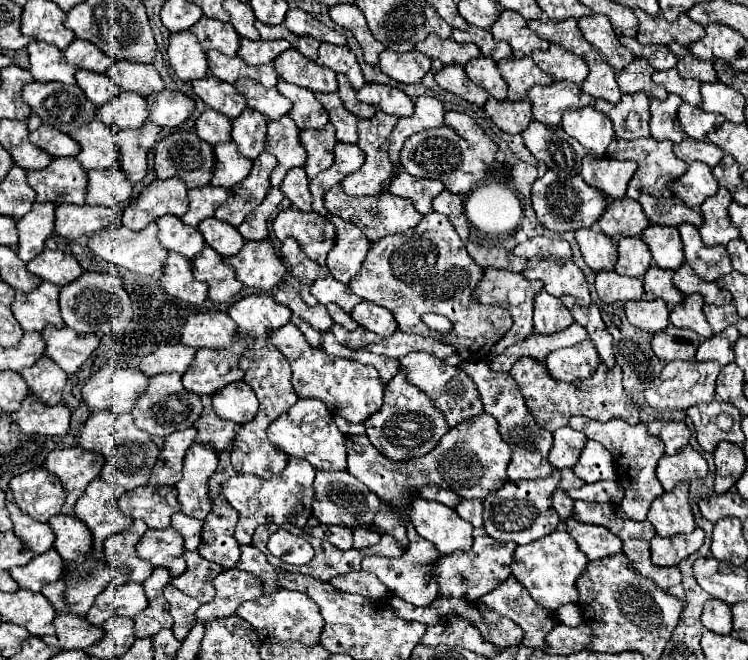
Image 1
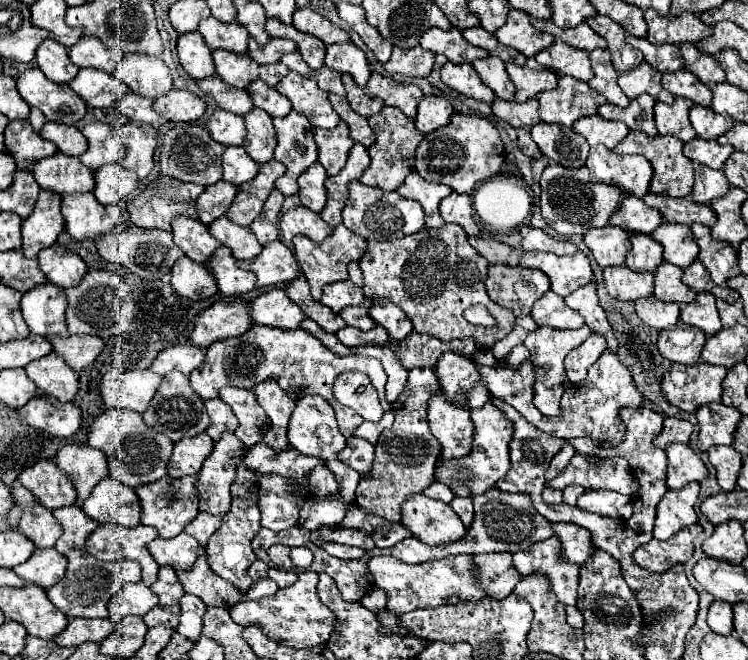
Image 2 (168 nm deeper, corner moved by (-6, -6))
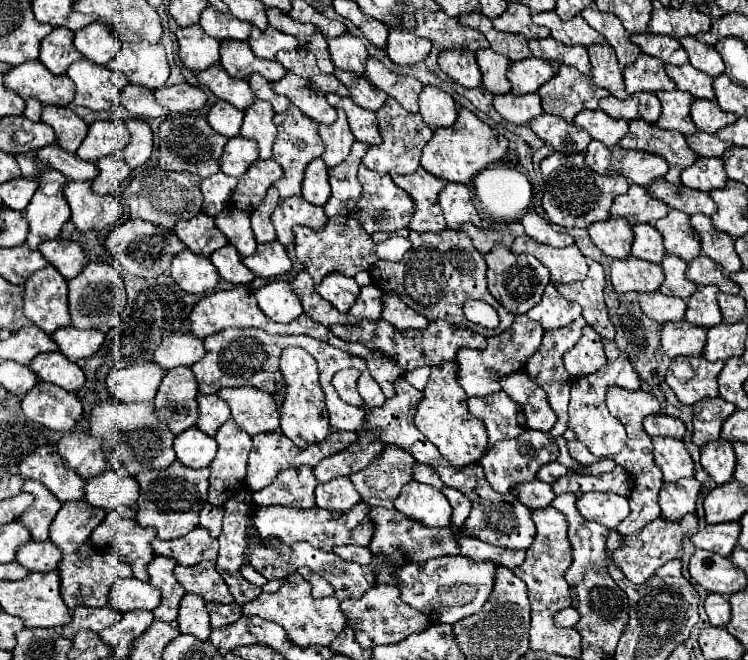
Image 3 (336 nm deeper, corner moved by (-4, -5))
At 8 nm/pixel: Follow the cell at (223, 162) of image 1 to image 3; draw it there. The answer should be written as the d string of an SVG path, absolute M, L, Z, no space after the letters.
M236 136L236 138L230 138L224 146L224 154L220 158L220 170L224 174L240 178L256 158L258 158L256 142Z

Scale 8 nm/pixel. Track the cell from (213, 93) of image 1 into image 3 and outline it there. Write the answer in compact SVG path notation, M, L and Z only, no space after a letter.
M214 64L204 72L198 72L198 80L202 86L206 86L218 98L236 106L238 110L244 110L256 100L254 92L250 90L250 84L246 80L230 76L220 64Z

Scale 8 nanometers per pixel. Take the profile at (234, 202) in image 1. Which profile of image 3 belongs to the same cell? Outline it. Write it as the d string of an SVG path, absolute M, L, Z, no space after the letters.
M258 158L256 162L252 162L252 166L240 176L238 186L236 186L234 194L232 194L234 206L240 206L242 210L246 210L246 208L254 210L262 202L266 190L282 174L284 172L282 172L280 164L276 160L272 160L272 158L270 160L260 160Z

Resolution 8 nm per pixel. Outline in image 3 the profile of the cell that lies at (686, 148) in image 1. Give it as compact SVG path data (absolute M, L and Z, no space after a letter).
M696 130L692 136L686 138L688 146L702 158L710 158L710 156L722 156L726 148L730 148L732 144L728 142L722 142L716 134L708 134L708 132L702 132L702 130Z

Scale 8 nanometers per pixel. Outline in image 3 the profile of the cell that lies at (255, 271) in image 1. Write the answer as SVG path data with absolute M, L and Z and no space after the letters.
M274 240L266 244L258 244L256 254L242 258L242 264L260 278L276 278L292 270L292 262L286 254L286 248Z

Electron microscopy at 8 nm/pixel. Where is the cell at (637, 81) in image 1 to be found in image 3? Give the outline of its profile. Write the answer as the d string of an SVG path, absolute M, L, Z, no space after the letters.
M640 54L638 60L624 68L626 92L634 94L640 90L658 92L658 90L674 90L676 84L664 76L664 62L660 58Z

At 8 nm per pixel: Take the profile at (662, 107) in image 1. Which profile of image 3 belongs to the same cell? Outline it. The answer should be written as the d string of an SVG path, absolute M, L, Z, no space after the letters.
M660 90L656 96L662 102L662 114L656 120L656 124L660 128L664 128L664 130L678 130L684 136L696 132L696 124L690 118L692 94L682 92L682 90L672 90L672 92Z

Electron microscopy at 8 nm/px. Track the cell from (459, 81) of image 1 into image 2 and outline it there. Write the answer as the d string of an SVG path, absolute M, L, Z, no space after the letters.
M446 63L440 71L440 77L442 81L458 91L460 95L466 95L466 97L472 97L476 101L482 101L482 103L488 103L492 105L492 101L496 99L494 91L490 91L480 79L478 79L478 73L472 69L472 65L456 65L456 63Z

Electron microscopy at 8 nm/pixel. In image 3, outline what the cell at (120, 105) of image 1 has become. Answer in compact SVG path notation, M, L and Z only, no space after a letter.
M128 84L128 86L124 86L120 96L122 96L124 108L136 118L160 118L160 116L168 114L168 110L156 102L152 90L144 88L144 86Z

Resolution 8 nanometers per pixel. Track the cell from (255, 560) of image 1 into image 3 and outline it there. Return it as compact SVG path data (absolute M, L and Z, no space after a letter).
M242 566L242 574L244 574L244 578L248 580L248 582L252 582L252 584L256 584L256 586L264 586L268 580L256 570L256 568L252 568L252 566Z

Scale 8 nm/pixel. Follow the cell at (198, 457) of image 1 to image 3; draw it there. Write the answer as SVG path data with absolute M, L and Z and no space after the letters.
M232 418L216 432L218 454L210 462L210 488L208 502L222 506L242 486L246 476L246 460L252 450L252 438Z

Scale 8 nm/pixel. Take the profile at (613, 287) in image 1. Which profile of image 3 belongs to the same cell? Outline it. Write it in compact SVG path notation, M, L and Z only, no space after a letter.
M626 256L610 264L610 280L616 292L652 292L662 286L664 272L658 264Z

